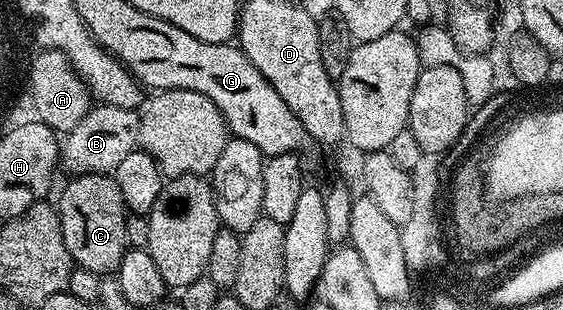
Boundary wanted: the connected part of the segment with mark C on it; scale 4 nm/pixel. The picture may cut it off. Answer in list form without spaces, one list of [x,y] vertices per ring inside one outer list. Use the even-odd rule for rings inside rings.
[[[82,172],[71,177],[72,180],[64,188],[60,196],[58,211],[60,214],[60,229],[66,242],[66,250],[70,250],[72,262],[76,268],[85,268],[100,277],[107,277],[119,268],[122,258],[128,253],[126,238],[126,218],[130,215],[124,206],[122,190],[118,190],[115,175],[103,172]]]

